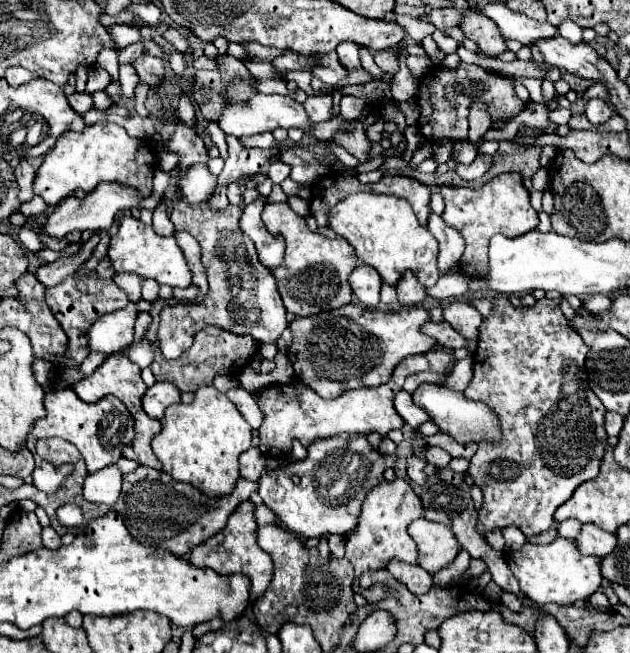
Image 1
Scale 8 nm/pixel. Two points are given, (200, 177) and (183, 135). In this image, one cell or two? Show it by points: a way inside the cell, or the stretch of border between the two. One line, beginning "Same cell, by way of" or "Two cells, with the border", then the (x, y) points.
Two cells, with the border (184, 173), (187, 171), (189, 167), (192, 167), (193, 165), (206, 165)

